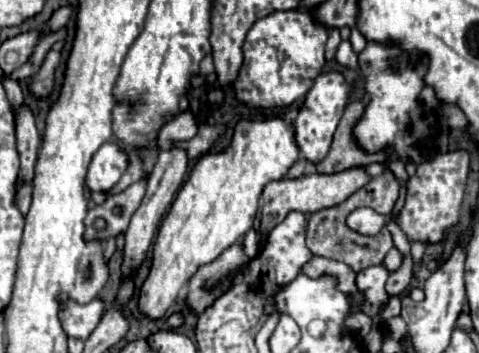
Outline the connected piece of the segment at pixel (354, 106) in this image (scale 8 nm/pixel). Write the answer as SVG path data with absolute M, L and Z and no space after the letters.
M352 102L346 106L344 116L340 120L340 126L336 128L330 152L316 166L316 170L320 174L334 174L334 172L350 170L356 166L366 166L370 162L386 162L388 160L388 154L366 154L356 146L356 142L352 138L352 128L360 120L362 112L364 112L362 102Z

